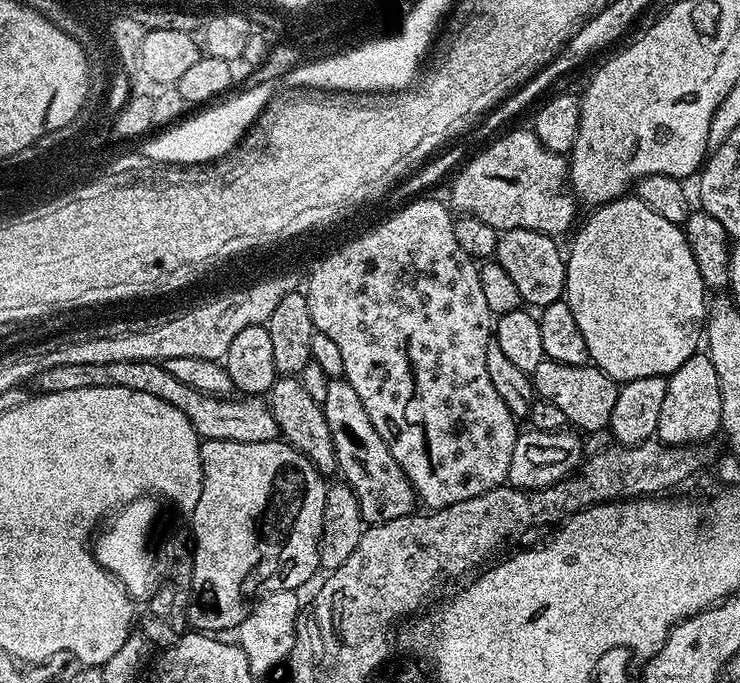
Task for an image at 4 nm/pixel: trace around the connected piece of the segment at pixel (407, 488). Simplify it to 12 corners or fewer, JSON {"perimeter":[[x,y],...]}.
{"perimeter":[[354,386],[322,407],[339,475],[365,525],[411,515],[416,495]]}

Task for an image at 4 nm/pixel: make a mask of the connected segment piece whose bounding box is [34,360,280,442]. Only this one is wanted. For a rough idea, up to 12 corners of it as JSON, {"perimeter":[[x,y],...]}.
{"perimeter":[[155,360],[59,364],[41,393],[126,386],[178,406],[205,440],[270,442],[260,398],[225,398],[180,382]]}

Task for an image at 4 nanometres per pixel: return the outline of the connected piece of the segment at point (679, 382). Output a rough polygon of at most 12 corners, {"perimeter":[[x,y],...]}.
{"perimeter":[[707,354],[668,377],[661,444],[711,441],[722,428],[722,386]]}

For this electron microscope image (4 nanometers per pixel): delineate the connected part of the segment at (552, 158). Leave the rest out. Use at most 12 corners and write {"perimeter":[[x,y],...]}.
{"perimeter":[[527,127],[451,177],[451,207],[500,232],[577,223],[567,159]]}

